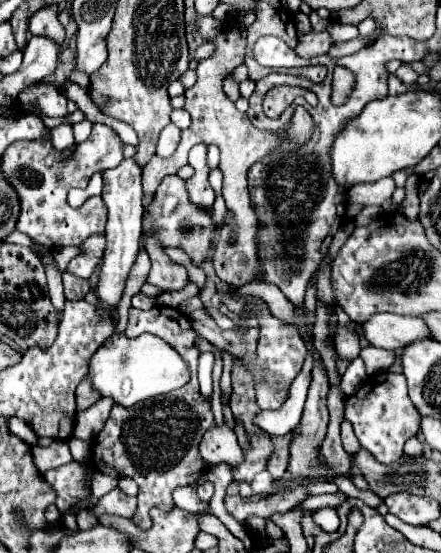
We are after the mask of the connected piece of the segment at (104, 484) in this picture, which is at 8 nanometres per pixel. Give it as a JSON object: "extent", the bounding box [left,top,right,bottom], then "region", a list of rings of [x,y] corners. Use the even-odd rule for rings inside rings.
{"extent":[89,473,118,509],"region":[[[95,473],[92,481],[92,501],[90,501],[89,509],[93,508],[98,499],[112,489],[117,487],[118,479],[109,475],[102,475],[102,473]],[[95,502],[95,503],[91,503]]]}

